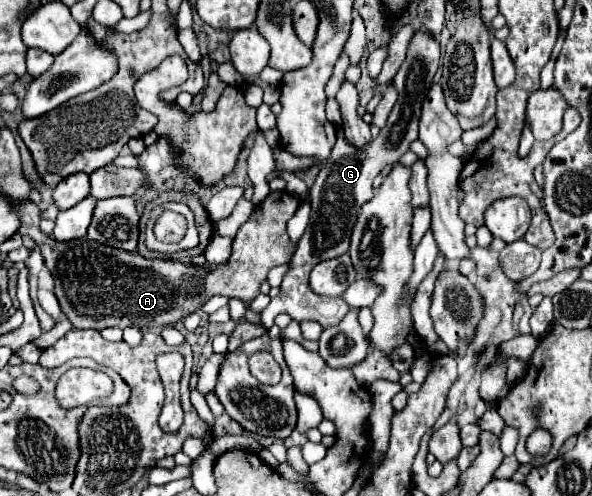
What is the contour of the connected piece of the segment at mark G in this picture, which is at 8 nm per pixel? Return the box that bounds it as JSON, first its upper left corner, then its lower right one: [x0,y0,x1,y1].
[261,30,439,330]

